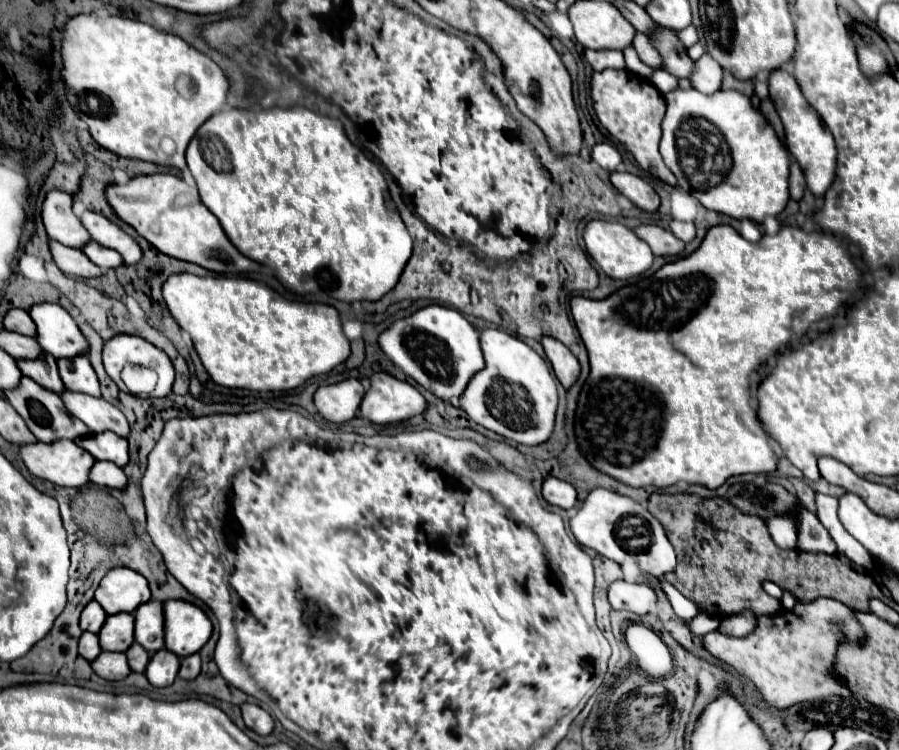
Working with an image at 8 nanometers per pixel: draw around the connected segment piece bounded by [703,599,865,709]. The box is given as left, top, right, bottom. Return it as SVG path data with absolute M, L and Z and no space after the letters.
M835 599L797 603L791 613L759 617L755 631L747 637L729 637L719 631L703 635L705 649L753 681L765 701L777 709L787 709L797 703L817 701L831 695L853 695L853 691L847 689L833 673L841 641L861 645L861 641L865 641L865 631L857 621L855 611Z

